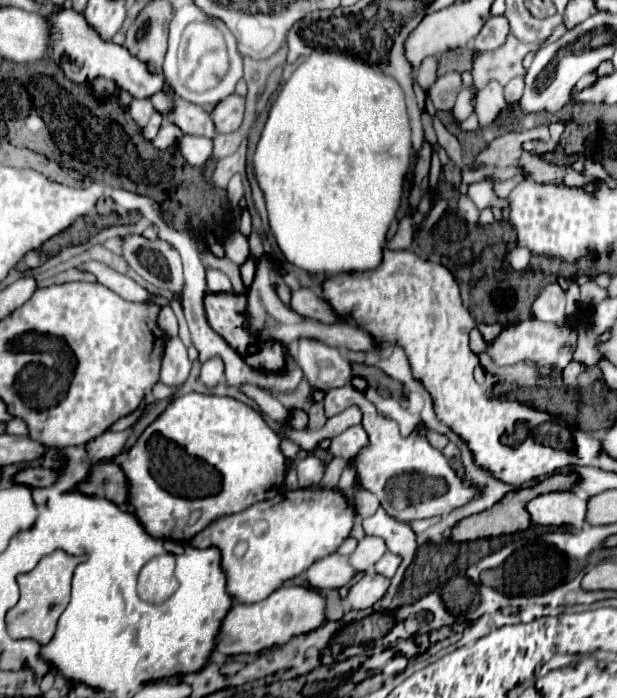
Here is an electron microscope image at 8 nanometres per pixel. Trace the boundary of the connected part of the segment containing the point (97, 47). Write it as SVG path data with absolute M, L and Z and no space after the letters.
M62 8L58 14L54 14L50 18L50 22L52 22L52 30L54 30L52 42L50 42L54 58L60 62L64 74L70 80L84 84L96 76L104 76L104 78L114 80L118 88L130 92L134 98L150 98L156 94L156 88L164 90L166 94L174 92L172 86L168 84L168 80L164 78L164 74L150 72L148 64L138 60L136 56L132 56L126 46L102 40L100 34L86 22L84 14L76 12L76 10Z

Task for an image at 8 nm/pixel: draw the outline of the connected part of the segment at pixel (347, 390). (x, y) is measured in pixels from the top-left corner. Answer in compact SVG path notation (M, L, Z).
M348 384L342 388L328 390L324 396L324 408L328 418L352 404L362 410L362 426L370 438L370 444L362 448L360 454L354 458L354 464L358 468L356 480L364 486L364 490L370 490L380 498L380 504L388 514L408 522L418 518L444 516L468 504L470 500L476 500L482 494L480 486L468 484L466 480L458 478L458 474L450 468L446 456L428 442L428 428L424 422L420 422L414 432L404 438L400 434L398 422L380 414L376 406L354 386Z

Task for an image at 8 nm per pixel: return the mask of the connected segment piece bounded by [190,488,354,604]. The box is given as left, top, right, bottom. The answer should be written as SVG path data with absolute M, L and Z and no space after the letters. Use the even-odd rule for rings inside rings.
M310 490L308 498L302 498L298 502L286 498L286 494L278 494L272 500L264 500L254 504L252 508L246 508L244 512L238 512L236 516L222 516L220 520L214 520L200 536L192 538L192 546L196 548L210 548L216 546L222 552L222 564L224 572L228 576L228 592L234 596L236 602L260 602L266 600L272 592L276 592L286 580L296 578L298 574L304 574L314 562L334 554L340 544L350 536L354 528L354 514L350 500L340 490ZM248 540L248 552L244 556L236 556L234 548L238 542Z

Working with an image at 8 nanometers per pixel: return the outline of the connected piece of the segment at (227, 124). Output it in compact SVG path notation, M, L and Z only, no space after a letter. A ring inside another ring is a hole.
M232 94L226 100L222 100L212 110L212 118L216 120L216 130L220 134L238 130L242 120L244 120L244 108L246 108L246 100L242 96L238 96L238 94Z

